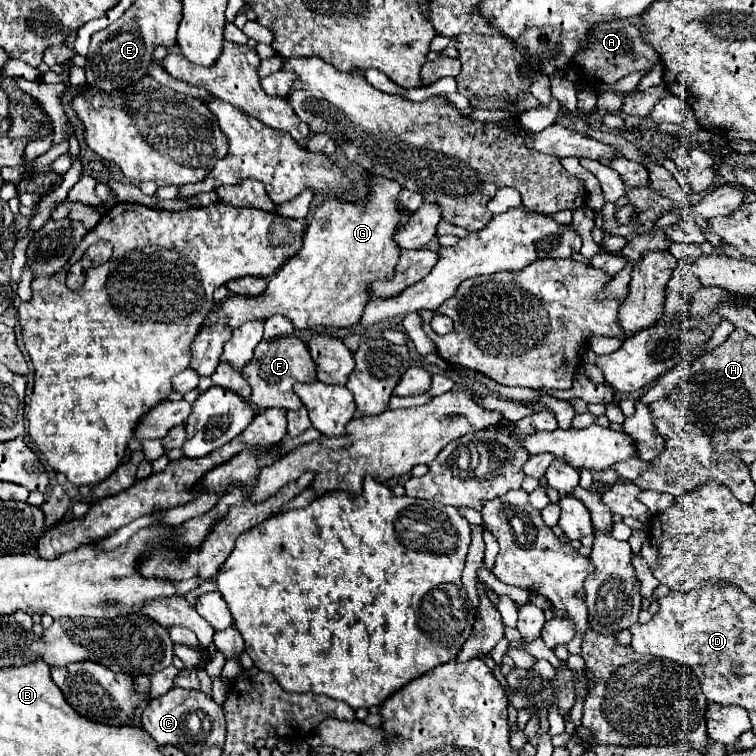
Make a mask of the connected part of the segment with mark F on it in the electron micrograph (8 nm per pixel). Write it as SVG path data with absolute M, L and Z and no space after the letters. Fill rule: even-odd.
M297 336L285 338L285 342L281 342L281 346L269 346L269 342L259 342L257 348L255 348L253 360L249 362L249 366L245 366L245 370L241 374L253 390L251 392L251 402L261 410L267 410L267 408L299 410L301 400L293 392L293 384L295 382L315 382L317 380L315 378L315 364L311 360L311 354L309 354L307 346Z

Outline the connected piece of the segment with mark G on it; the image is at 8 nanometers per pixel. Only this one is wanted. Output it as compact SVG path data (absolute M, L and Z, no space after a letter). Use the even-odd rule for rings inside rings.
M369 176L369 188L371 196L365 204L323 202L305 230L301 250L271 276L265 294L261 298L231 296L223 300L207 314L203 326L215 326L227 318L227 328L235 330L249 320L267 320L275 314L289 318L295 330L321 332L325 328L351 328L357 324L371 298L371 284L393 278L393 268L401 252L393 242L401 220L397 200L401 186L381 176Z

